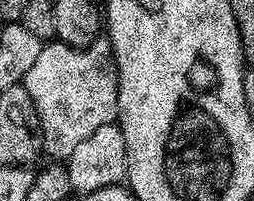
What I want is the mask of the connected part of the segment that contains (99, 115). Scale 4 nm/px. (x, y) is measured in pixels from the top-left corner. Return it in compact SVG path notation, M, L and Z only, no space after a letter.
M57 39L43 44L36 64L24 75L21 85L32 95L47 158L70 158L76 146L84 143L92 131L117 122L118 68L109 40L93 41L87 49L68 47Z

